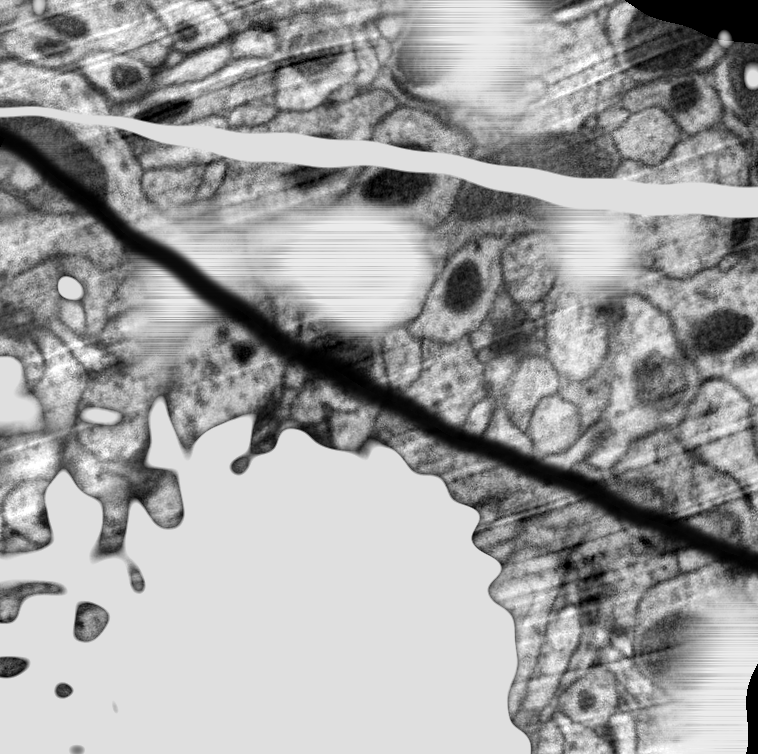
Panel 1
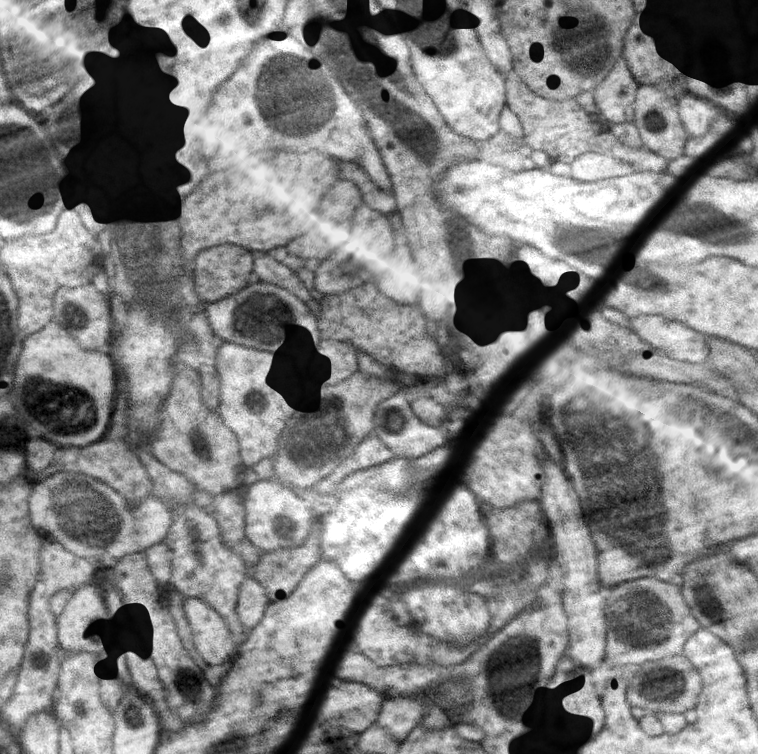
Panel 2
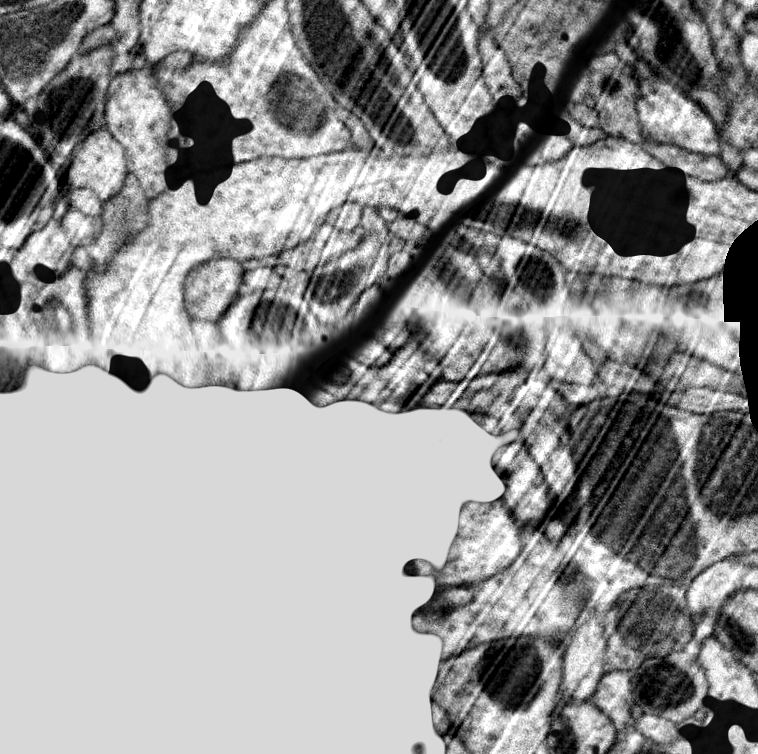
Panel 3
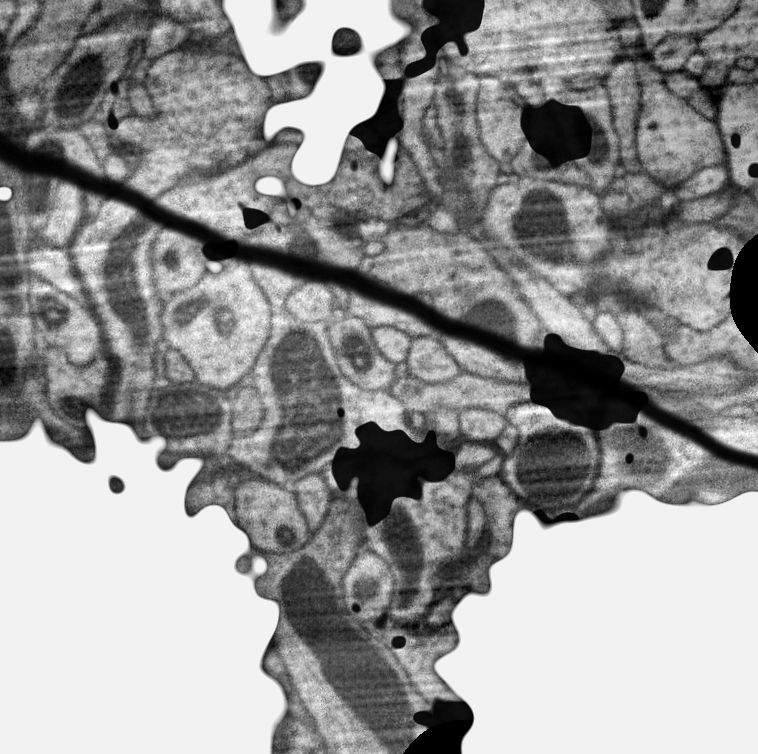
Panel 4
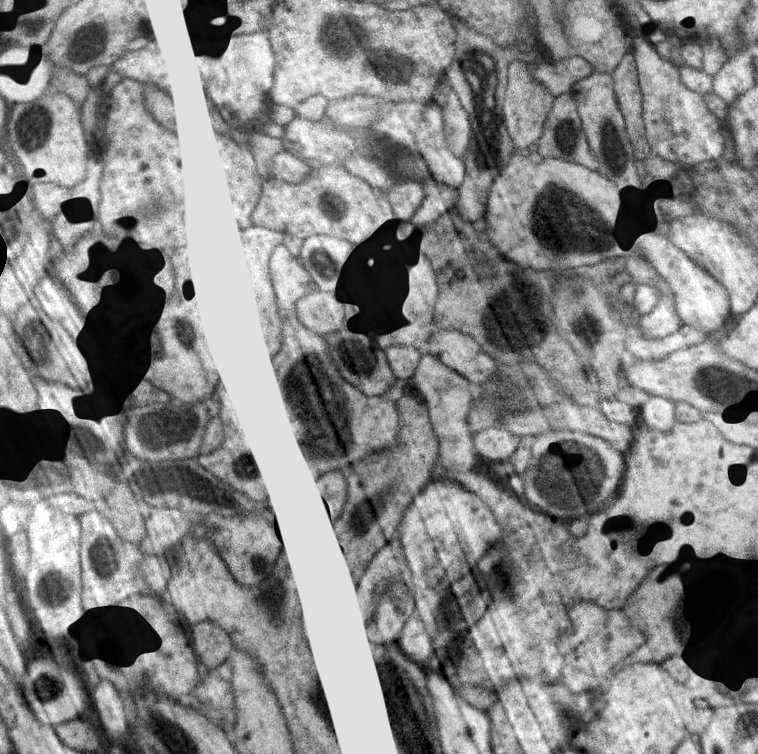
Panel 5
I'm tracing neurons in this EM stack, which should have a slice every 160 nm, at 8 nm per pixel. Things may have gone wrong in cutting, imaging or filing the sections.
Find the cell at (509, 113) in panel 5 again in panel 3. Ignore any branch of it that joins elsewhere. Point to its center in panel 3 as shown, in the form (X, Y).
(499, 74)

